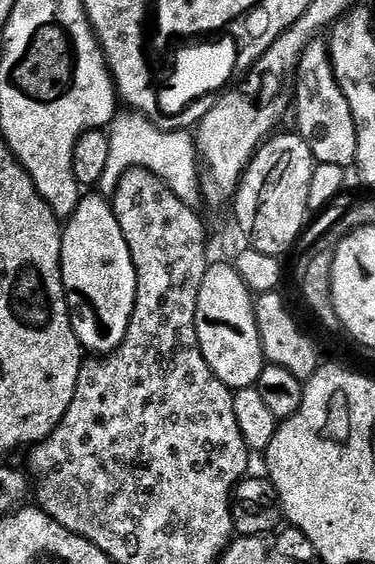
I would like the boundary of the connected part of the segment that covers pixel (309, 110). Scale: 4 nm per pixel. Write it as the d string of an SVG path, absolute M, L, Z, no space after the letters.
M317 36L311 39L303 48L303 54L296 66L296 77L299 78L295 90L297 106L296 131L306 141L312 157L323 165L333 164L344 170L354 165L356 150L359 143L356 140L355 118L349 108L348 100L343 90L336 82L326 41Z

